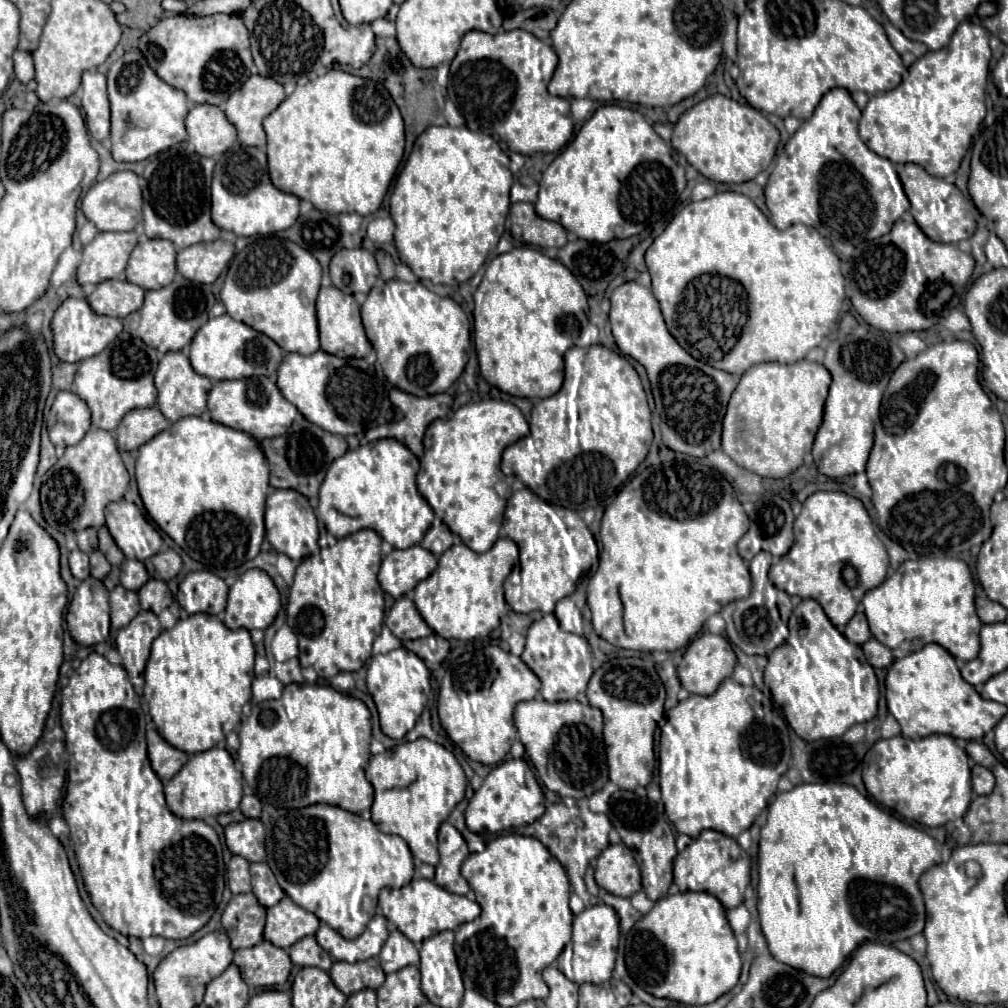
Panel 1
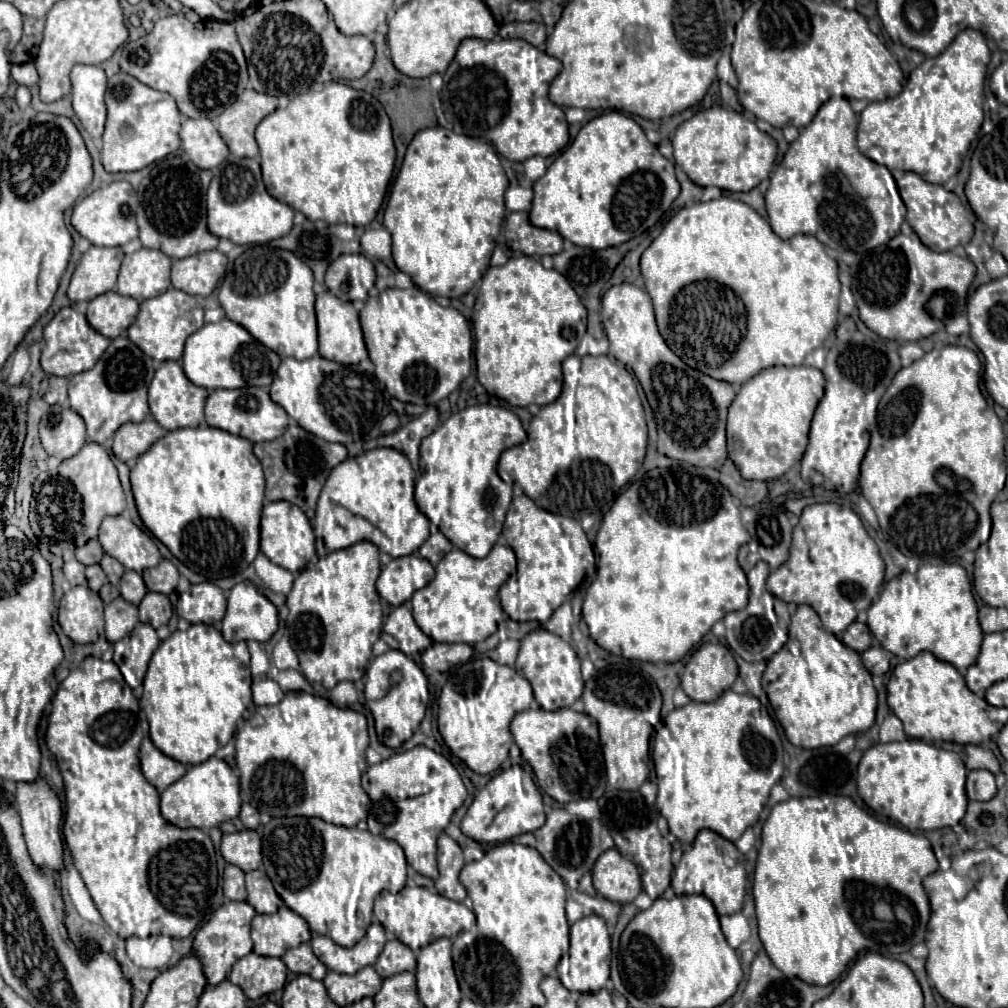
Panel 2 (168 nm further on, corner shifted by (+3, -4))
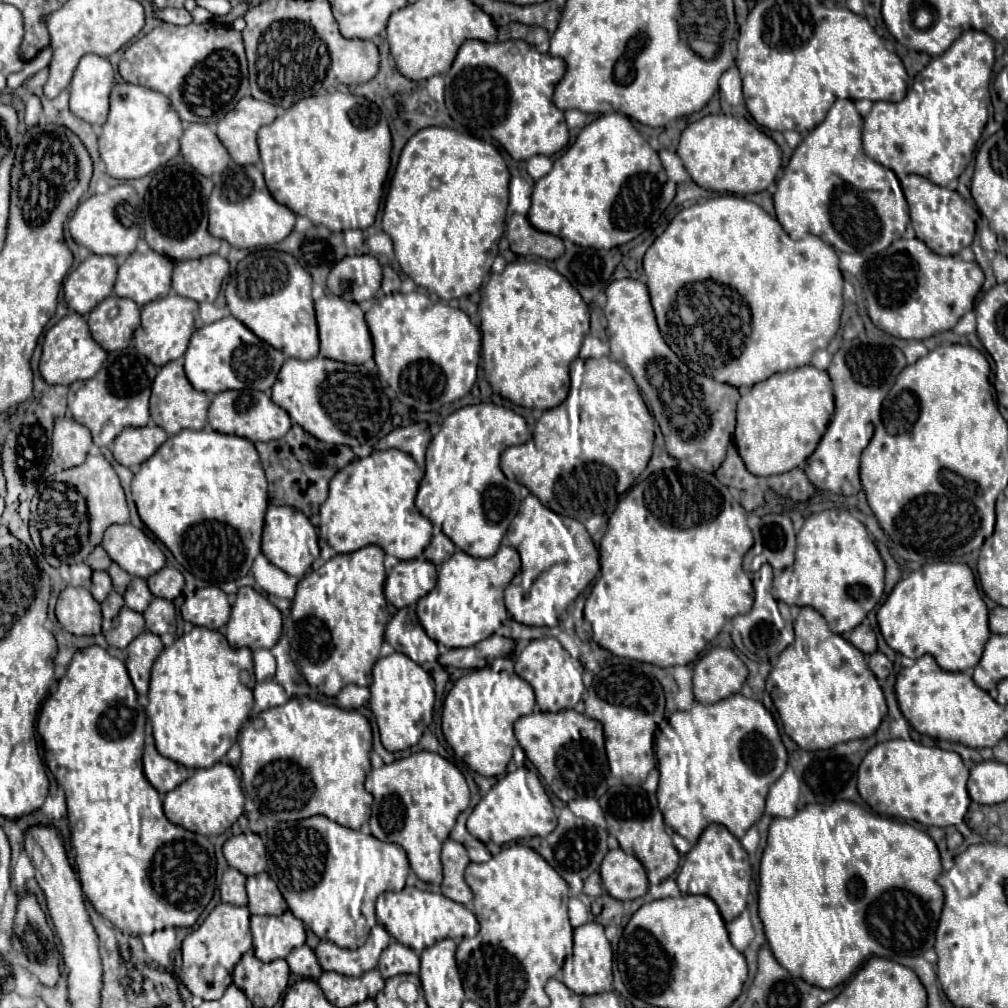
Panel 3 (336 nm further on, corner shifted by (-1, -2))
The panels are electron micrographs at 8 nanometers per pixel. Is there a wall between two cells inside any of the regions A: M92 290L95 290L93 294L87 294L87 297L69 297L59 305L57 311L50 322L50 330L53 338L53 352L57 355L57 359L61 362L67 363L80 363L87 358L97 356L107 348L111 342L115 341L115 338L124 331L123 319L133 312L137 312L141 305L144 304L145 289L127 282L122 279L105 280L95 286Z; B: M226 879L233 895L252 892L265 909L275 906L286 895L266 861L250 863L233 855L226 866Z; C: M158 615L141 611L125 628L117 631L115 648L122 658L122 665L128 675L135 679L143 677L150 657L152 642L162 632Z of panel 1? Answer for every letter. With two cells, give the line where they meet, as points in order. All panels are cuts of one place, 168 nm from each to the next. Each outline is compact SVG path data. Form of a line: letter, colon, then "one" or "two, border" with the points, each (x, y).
A: two, border (86, 297), (86, 301), (96, 313), (116, 317), (121, 321)
B: two, border (250, 863), (249, 879), (252, 891)
C: one

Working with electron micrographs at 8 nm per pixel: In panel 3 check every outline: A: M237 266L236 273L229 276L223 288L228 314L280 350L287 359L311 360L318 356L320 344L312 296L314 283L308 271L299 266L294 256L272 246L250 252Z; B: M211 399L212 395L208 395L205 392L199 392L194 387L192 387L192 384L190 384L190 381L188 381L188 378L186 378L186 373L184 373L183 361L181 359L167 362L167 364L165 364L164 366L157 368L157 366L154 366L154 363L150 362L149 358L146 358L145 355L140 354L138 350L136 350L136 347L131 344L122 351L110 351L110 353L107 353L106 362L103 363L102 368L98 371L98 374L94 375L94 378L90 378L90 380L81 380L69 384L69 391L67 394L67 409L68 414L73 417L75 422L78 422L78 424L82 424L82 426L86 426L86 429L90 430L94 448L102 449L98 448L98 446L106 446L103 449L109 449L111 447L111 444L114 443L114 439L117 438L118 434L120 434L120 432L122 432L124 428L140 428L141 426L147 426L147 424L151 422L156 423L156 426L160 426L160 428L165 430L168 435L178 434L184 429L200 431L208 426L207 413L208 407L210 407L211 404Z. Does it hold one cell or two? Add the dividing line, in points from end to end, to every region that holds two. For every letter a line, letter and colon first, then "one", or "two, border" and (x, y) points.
A: one
B: two, border (158, 368), (151, 383), (148, 398), (148, 410), (152, 421)

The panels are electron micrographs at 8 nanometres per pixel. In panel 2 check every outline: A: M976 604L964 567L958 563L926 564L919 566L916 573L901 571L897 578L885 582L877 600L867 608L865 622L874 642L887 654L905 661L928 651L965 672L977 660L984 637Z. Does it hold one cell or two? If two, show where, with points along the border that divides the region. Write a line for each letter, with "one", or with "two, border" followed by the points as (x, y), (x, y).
A: one

